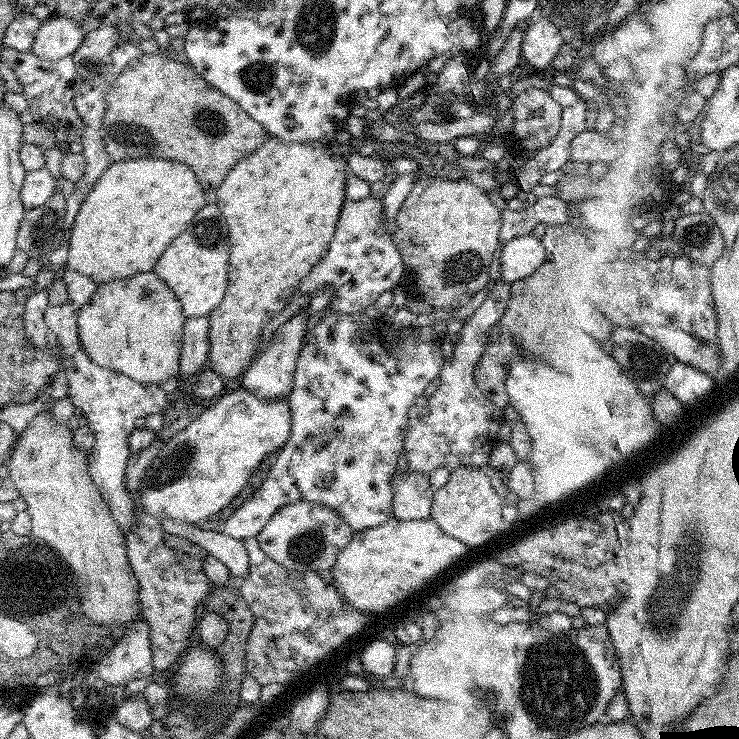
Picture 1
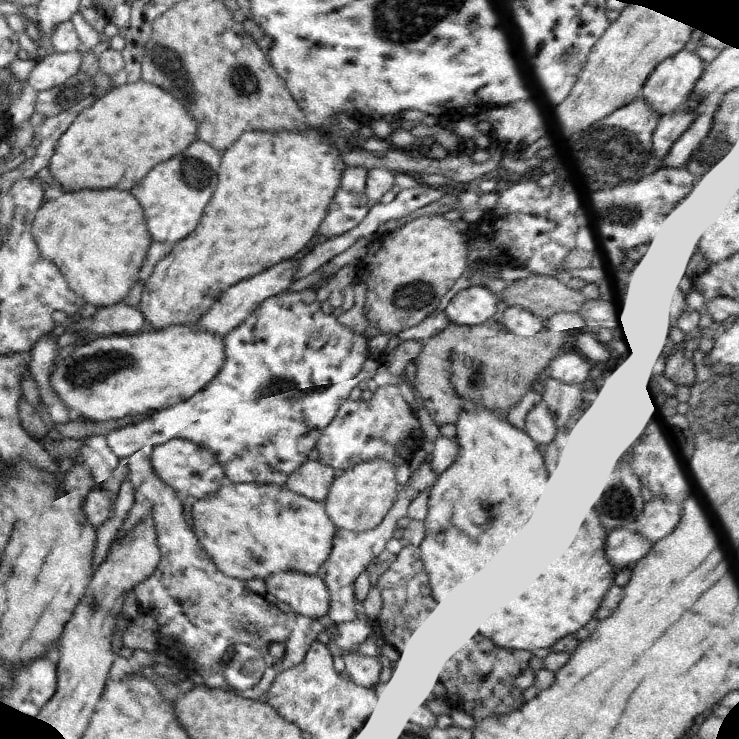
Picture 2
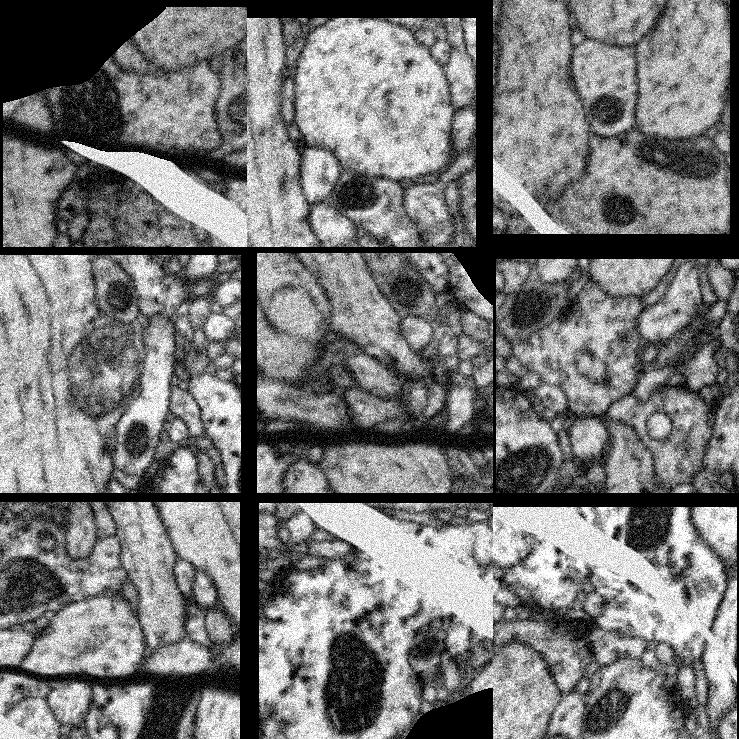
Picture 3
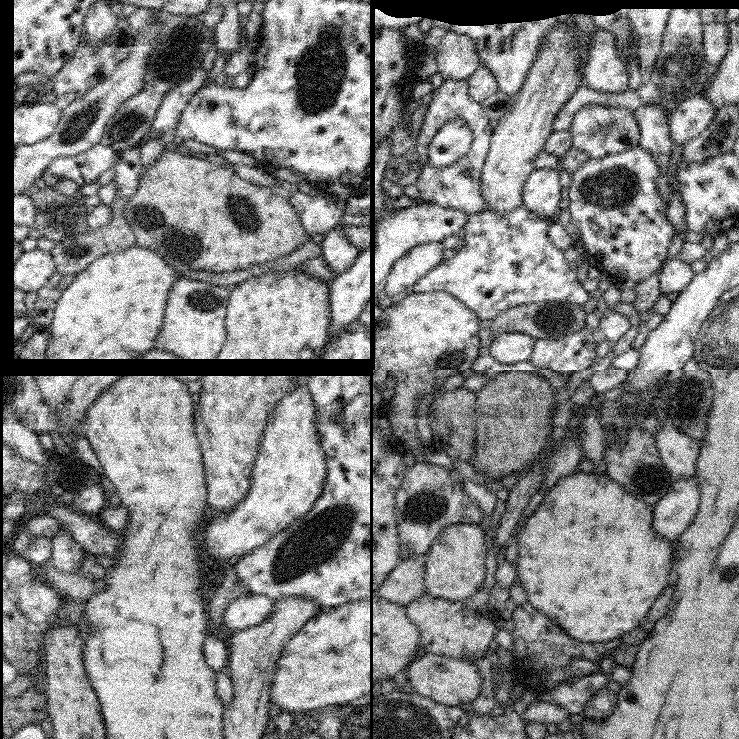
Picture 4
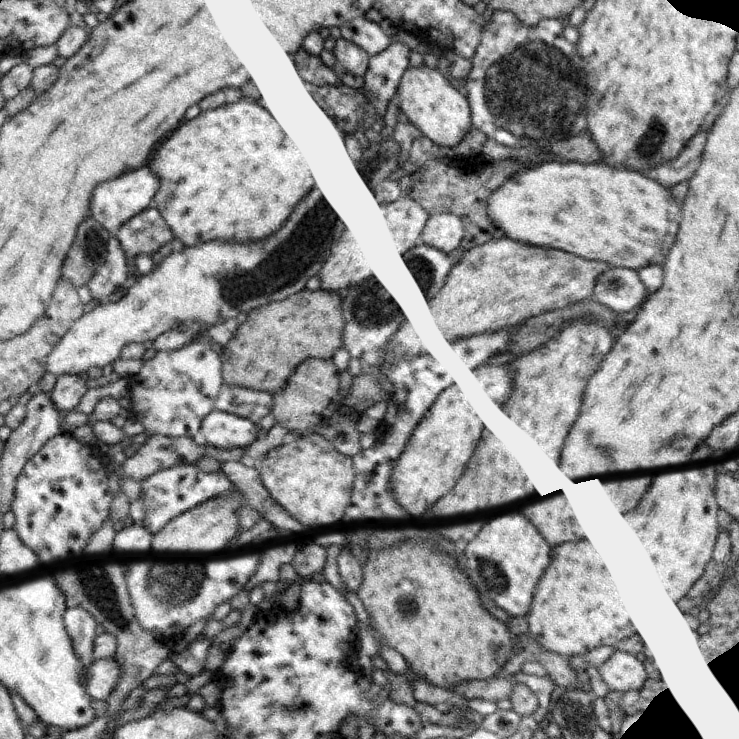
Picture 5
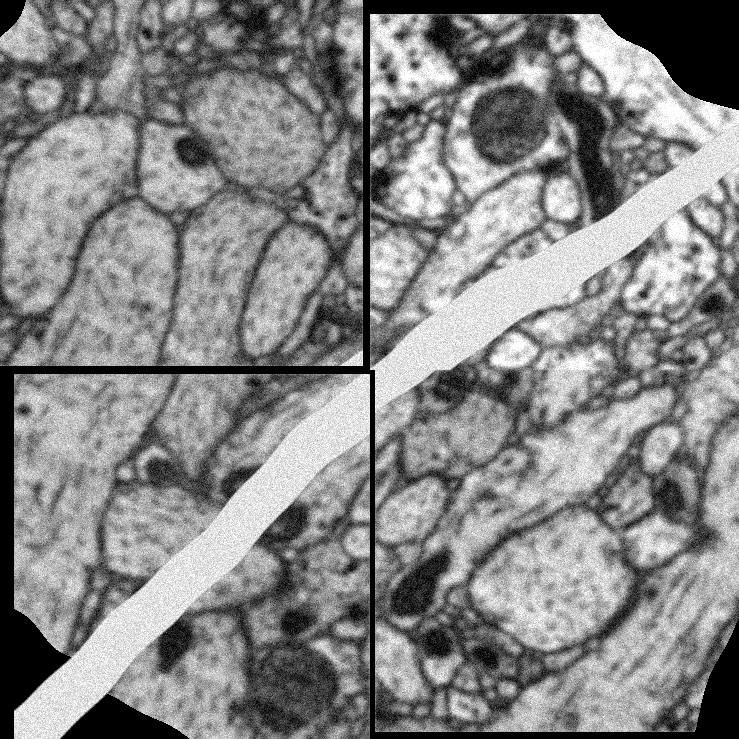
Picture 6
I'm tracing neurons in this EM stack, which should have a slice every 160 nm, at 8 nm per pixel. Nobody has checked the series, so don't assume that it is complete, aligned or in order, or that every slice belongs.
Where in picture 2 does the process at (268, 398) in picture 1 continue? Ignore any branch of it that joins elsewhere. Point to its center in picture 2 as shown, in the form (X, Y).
(240, 302)

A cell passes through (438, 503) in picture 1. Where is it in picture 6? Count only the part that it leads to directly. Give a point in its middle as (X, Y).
(411, 515)

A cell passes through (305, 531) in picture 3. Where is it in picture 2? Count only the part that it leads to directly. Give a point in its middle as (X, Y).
(450, 27)

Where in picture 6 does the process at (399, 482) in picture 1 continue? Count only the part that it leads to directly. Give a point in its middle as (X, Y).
(362, 542)

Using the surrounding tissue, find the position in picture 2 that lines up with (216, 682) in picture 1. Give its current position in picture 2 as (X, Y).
(60, 567)

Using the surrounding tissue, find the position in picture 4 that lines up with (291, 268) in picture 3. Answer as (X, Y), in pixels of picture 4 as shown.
(116, 695)

